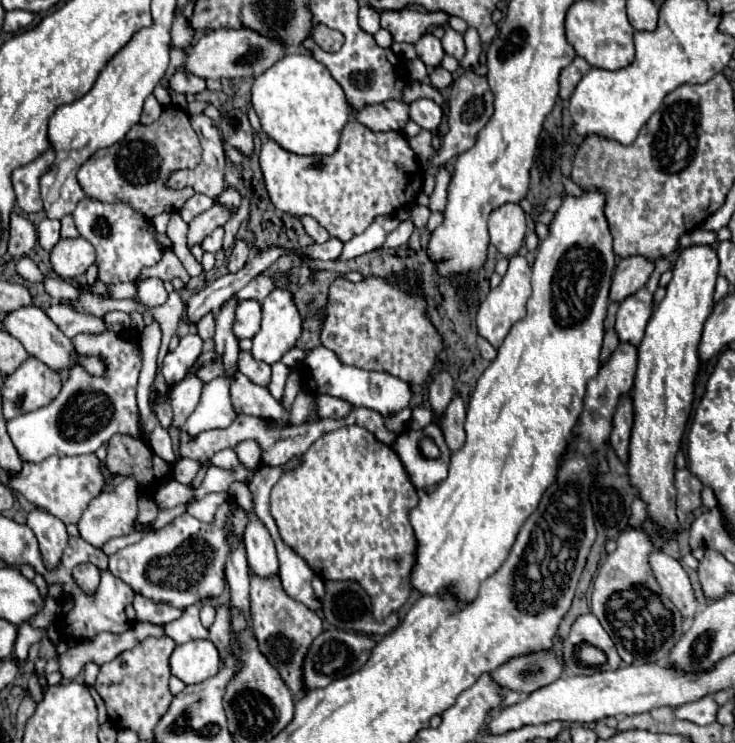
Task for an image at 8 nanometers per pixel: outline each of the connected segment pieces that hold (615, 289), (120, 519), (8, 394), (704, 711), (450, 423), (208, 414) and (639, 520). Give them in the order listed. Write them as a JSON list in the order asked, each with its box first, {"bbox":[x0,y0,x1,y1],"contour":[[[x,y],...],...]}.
[{"bbox":[610,255,654,301],"contour":[[[632,255],[618,263],[612,287],[610,287],[610,299],[622,301],[624,297],[636,293],[654,271],[654,261],[650,261],[644,255]]]},{"bbox":[78,475,138,547],"contour":[[[118,475],[113,478],[108,477],[102,493],[94,501],[90,501],[90,505],[86,507],[86,511],[82,513],[82,517],[78,521],[80,537],[94,547],[102,547],[112,537],[120,537],[120,535],[126,535],[126,533],[132,533],[134,529],[138,529],[138,527],[134,527],[136,501],[138,501],[136,489],[138,487],[136,487],[136,481],[132,477]]]},{"bbox":[2,357,62,419],"contour":[[[28,357],[2,385],[4,419],[14,419],[22,413],[48,405],[62,387],[62,373],[46,369],[36,357]]]},{"bbox":[674,697,718,725],"contour":[[[702,697],[700,701],[676,707],[674,715],[676,715],[676,719],[686,719],[696,725],[708,725],[708,723],[716,721],[716,711],[718,711],[716,701],[712,697]]]},{"bbox":[440,395,466,451],"contour":[[[456,395],[452,399],[452,403],[446,409],[444,419],[440,421],[442,431],[444,431],[444,439],[450,451],[458,451],[462,449],[464,441],[466,441],[466,431],[464,431],[464,419],[466,419],[466,407],[462,403],[462,399]]]},{"bbox":[184,377,234,437],"contour":[[[216,377],[204,385],[200,403],[186,419],[184,431],[194,437],[208,429],[224,429],[234,421],[234,417],[234,405],[230,405],[230,379]]]},{"bbox":[630,497,648,525],"contour":[[[638,497],[634,503],[632,503],[632,517],[630,517],[630,525],[642,525],[646,523],[646,515],[648,515],[648,509],[646,509],[646,503]]]}]

